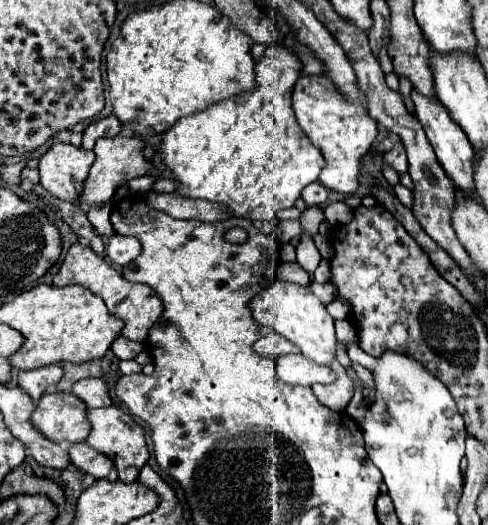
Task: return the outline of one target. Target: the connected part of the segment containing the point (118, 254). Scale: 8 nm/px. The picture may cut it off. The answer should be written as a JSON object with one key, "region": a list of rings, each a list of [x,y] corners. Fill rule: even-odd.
{"region":[[[113,233],[109,237],[107,245],[107,257],[117,265],[127,265],[133,259],[137,259],[141,253],[141,243],[135,237],[123,237],[119,233]]]}

